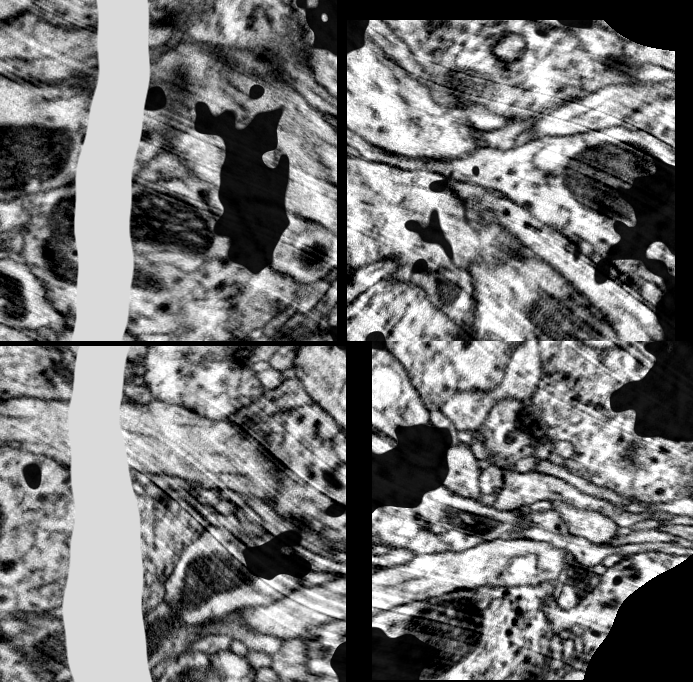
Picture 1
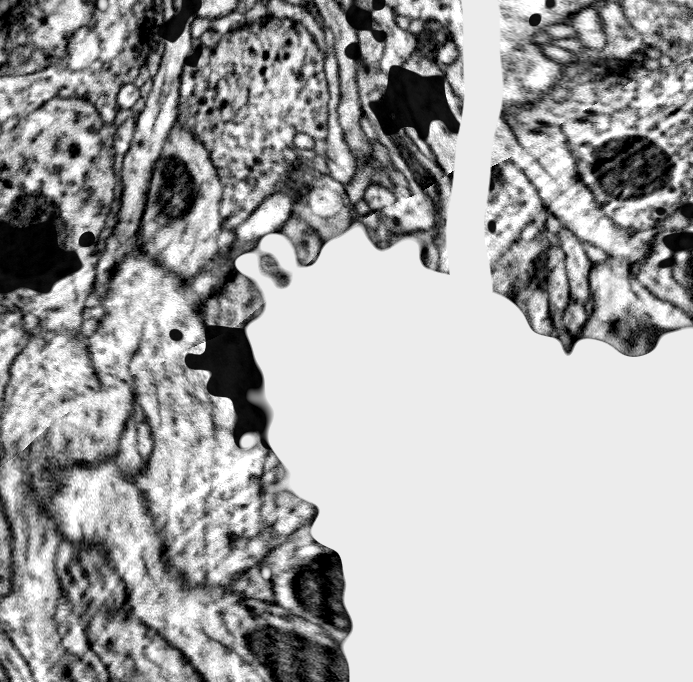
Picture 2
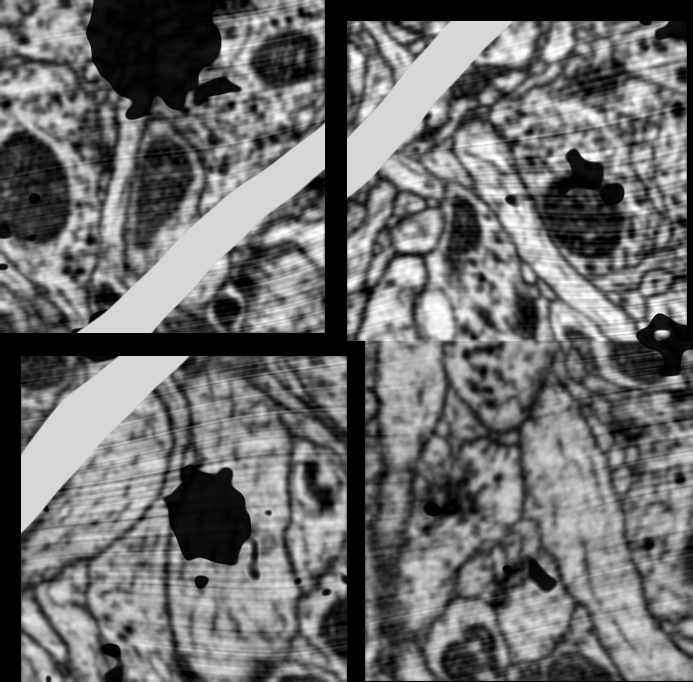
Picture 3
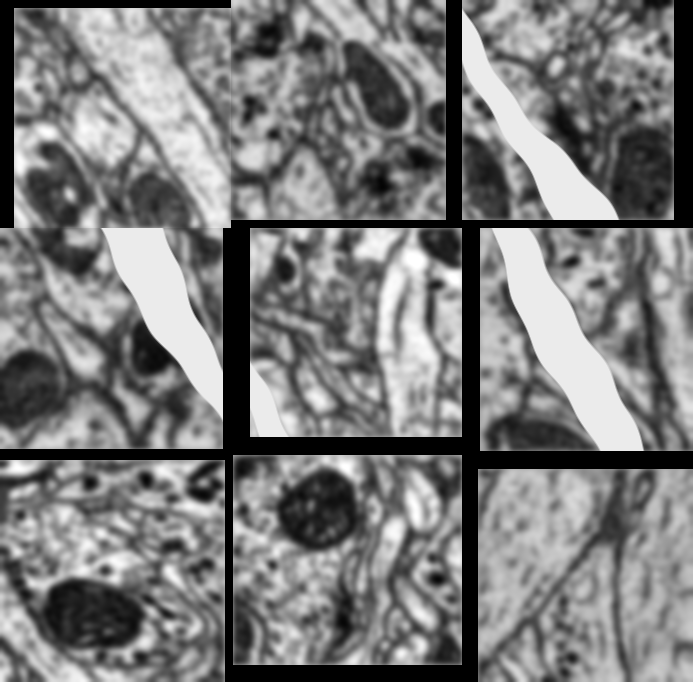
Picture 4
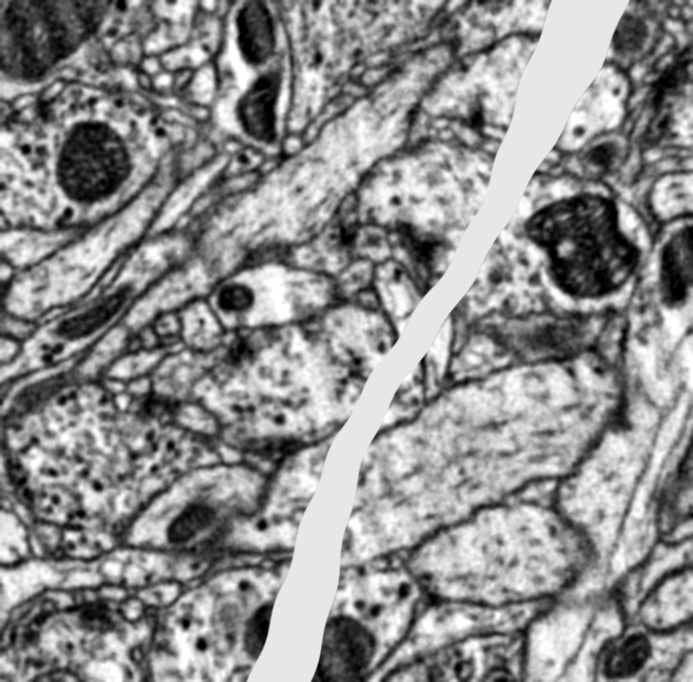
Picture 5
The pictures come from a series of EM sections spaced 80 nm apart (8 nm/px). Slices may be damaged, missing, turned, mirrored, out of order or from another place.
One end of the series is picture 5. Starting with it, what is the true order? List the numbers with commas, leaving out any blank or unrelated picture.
5, 2, 1, 3, 4

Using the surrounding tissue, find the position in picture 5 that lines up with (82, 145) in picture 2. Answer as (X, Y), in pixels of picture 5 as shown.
(186, 633)

